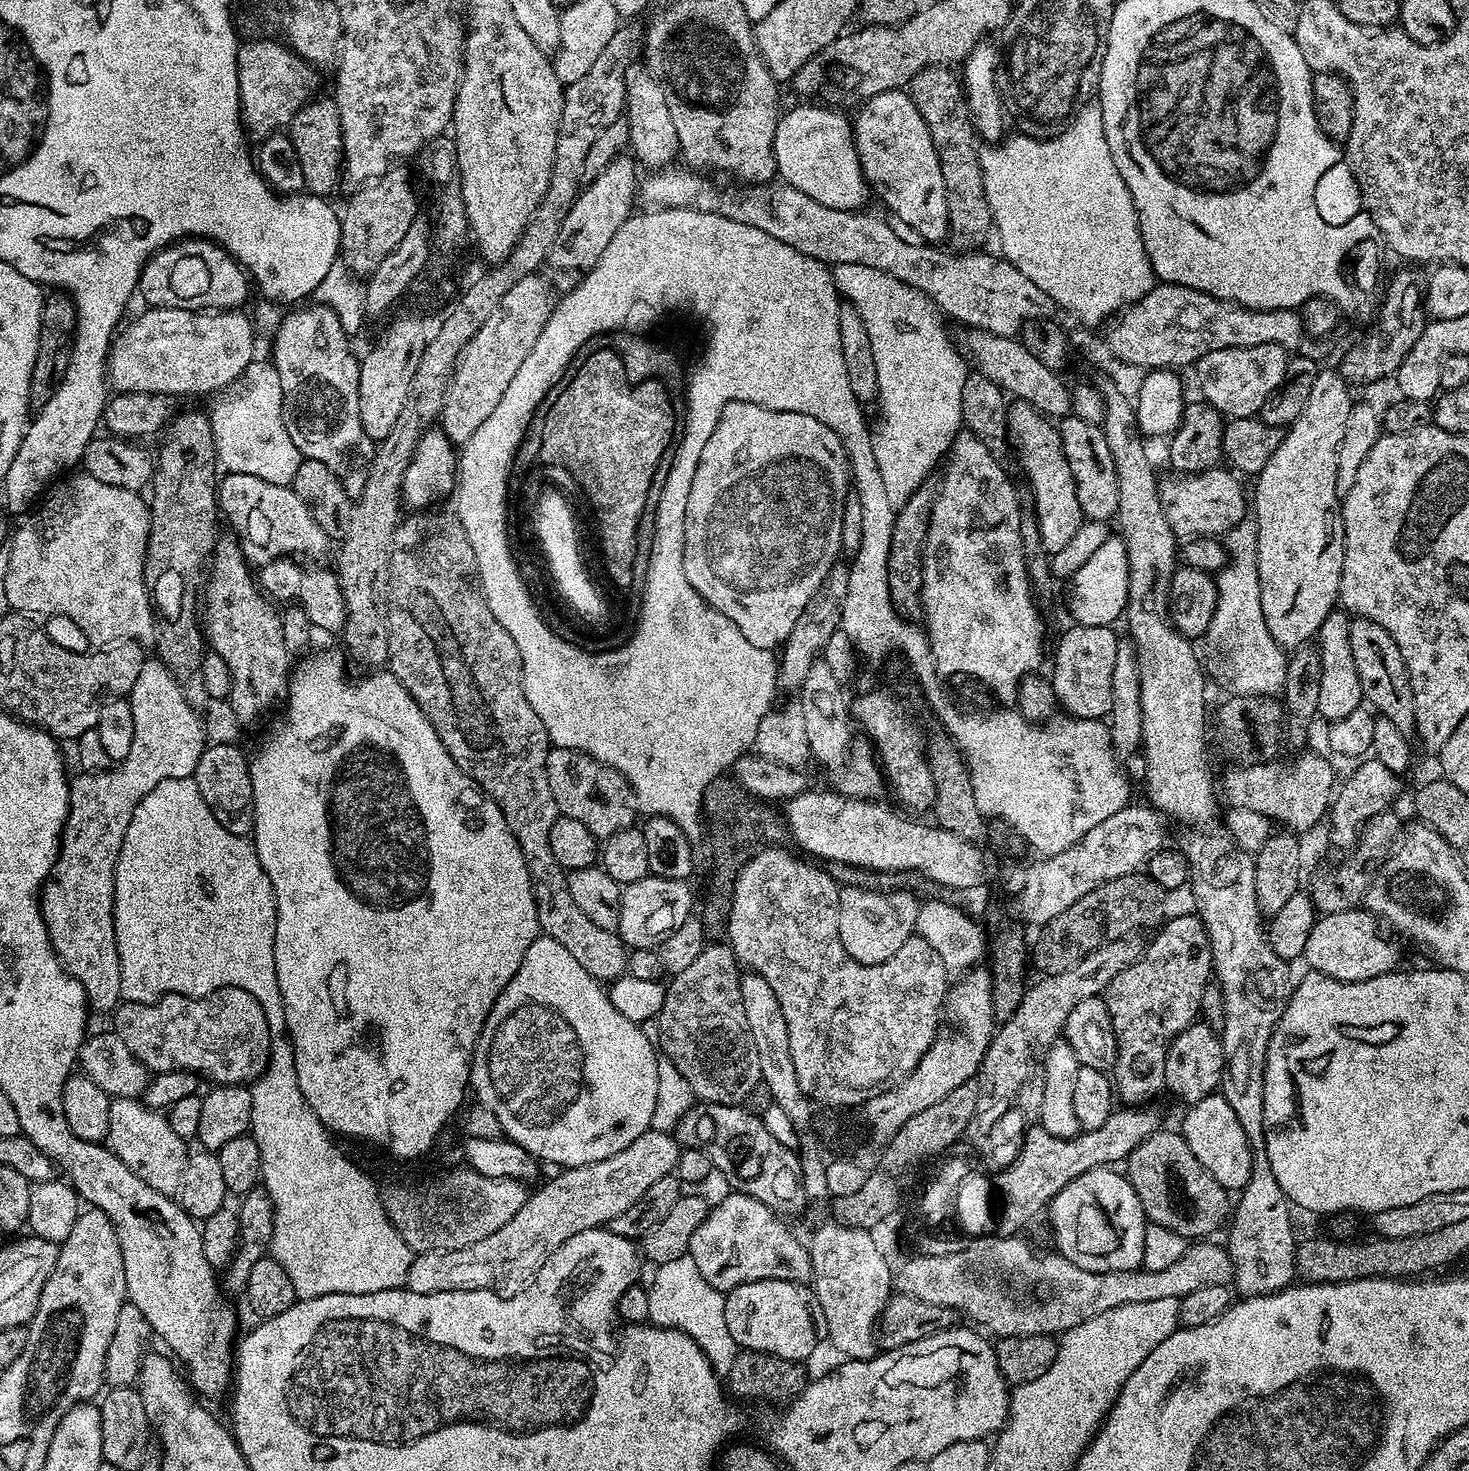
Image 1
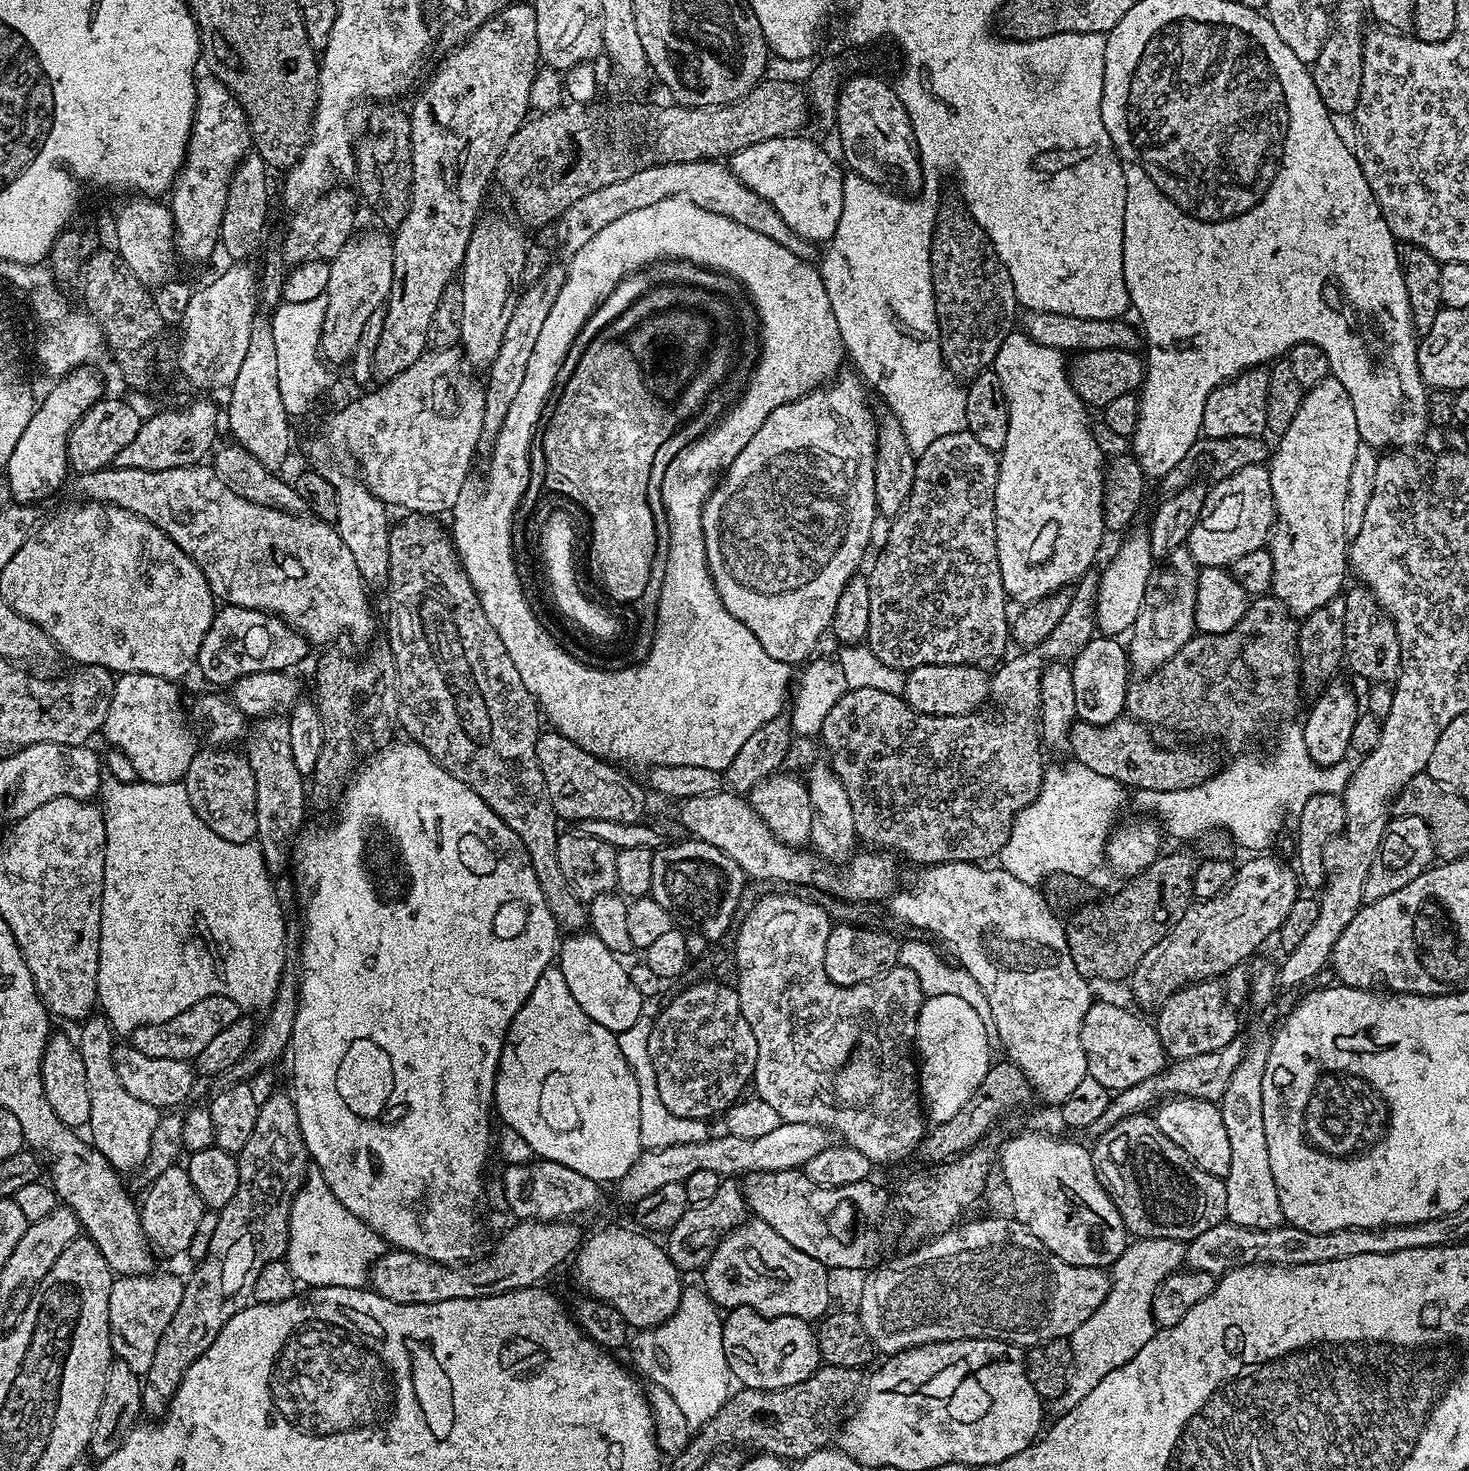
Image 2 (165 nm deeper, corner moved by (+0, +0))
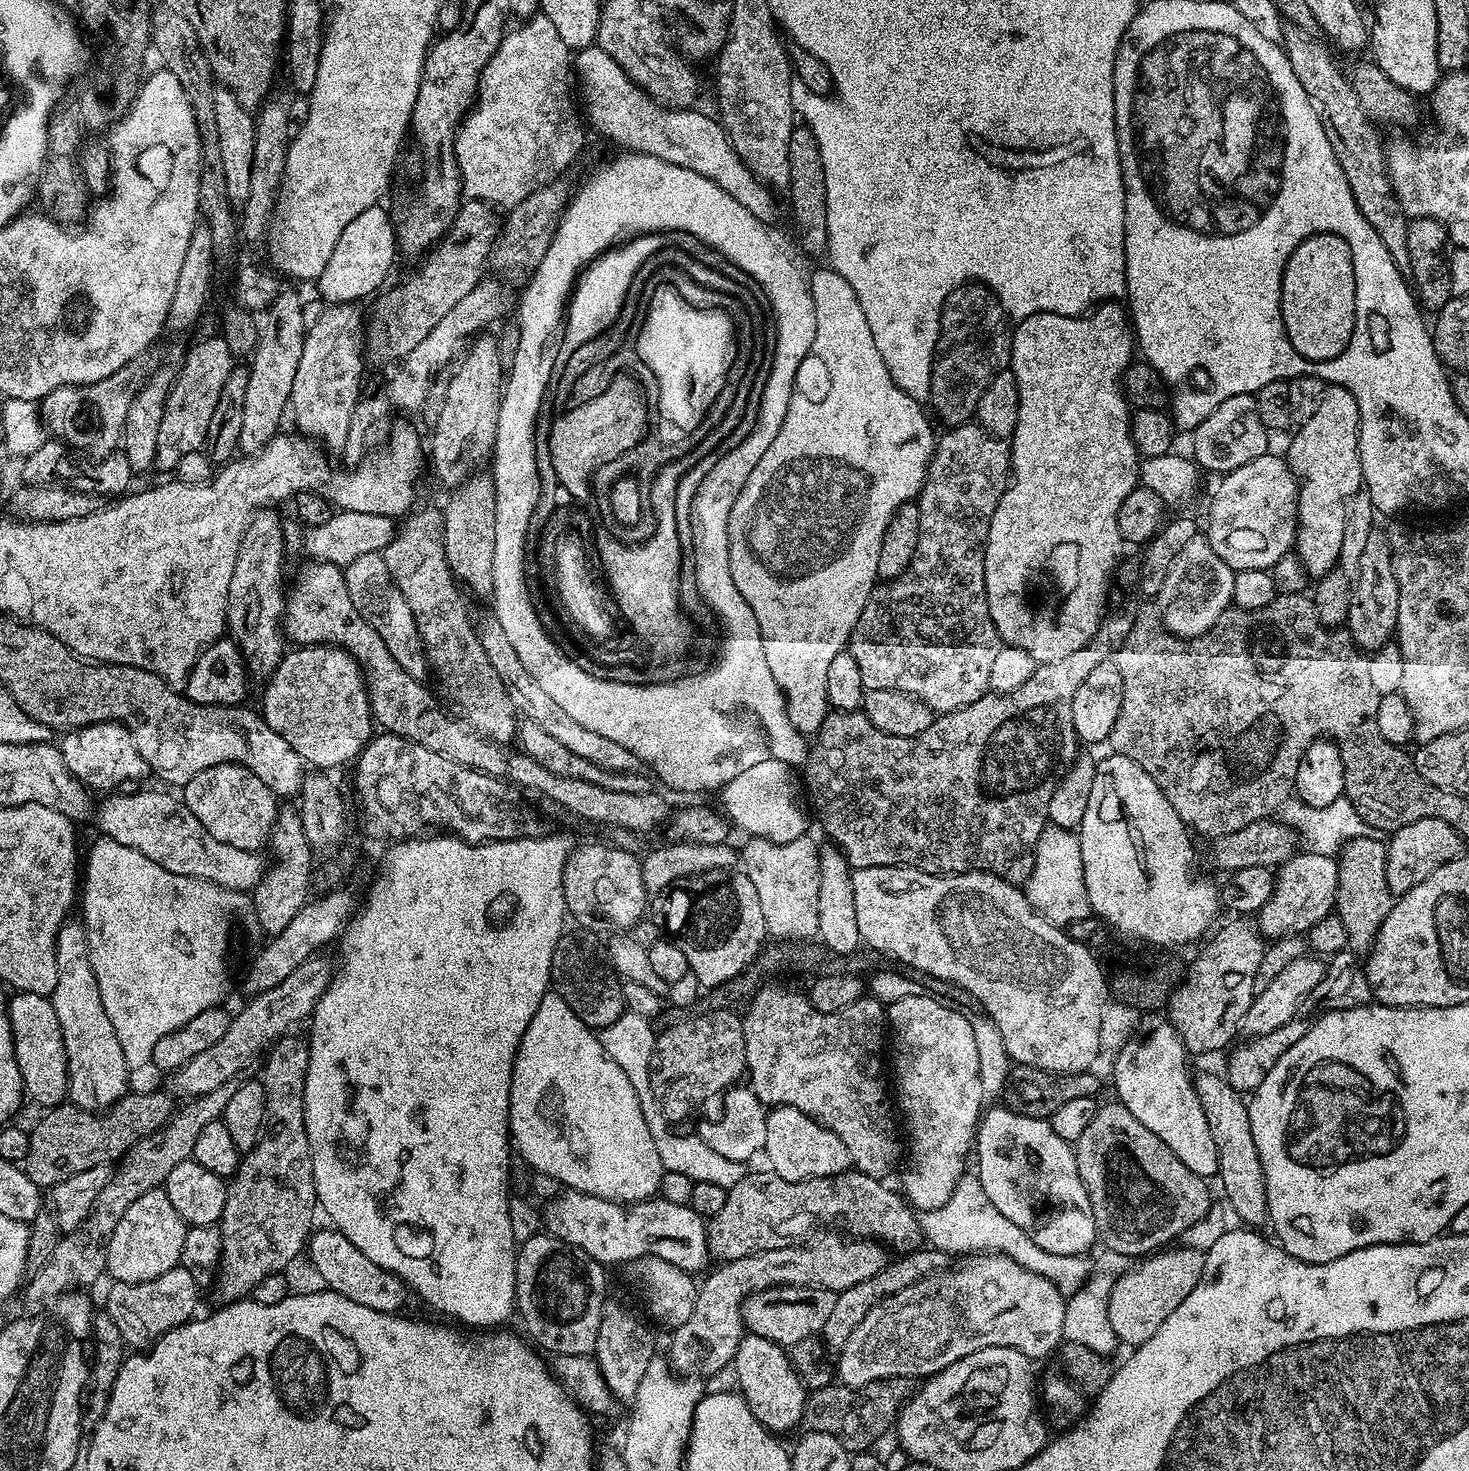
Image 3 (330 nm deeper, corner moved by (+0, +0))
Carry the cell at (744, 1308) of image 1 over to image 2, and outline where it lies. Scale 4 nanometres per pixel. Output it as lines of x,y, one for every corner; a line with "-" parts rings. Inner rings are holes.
733,1308
723,1317
723,1322
722,1346
726,1350
728,1371
745,1388
773,1392
786,1386
794,1386
798,1382
806,1382
806,1378
810,1378
810,1374
821,1367
816,1328
809,1321
793,1316
763,1316
749,1308

